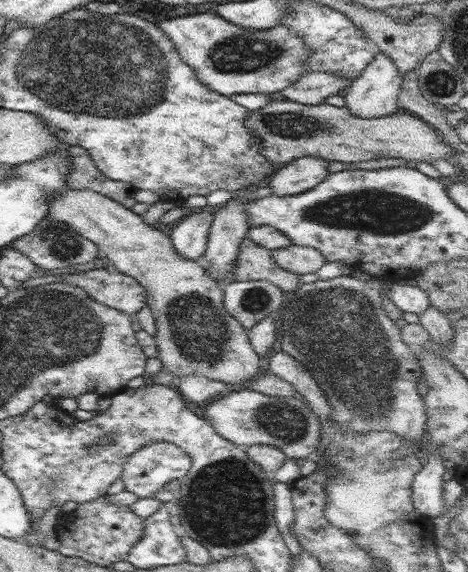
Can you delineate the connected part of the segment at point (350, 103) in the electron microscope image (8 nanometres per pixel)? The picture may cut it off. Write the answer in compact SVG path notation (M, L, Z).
M383 53L375 55L373 62L369 63L369 66L361 72L361 75L352 81L351 86L348 88L349 93L344 97L345 107L355 117L379 117L385 119L387 115L402 111L398 105L398 96L400 95L403 81L403 75L399 73L399 69L389 57L386 57Z

